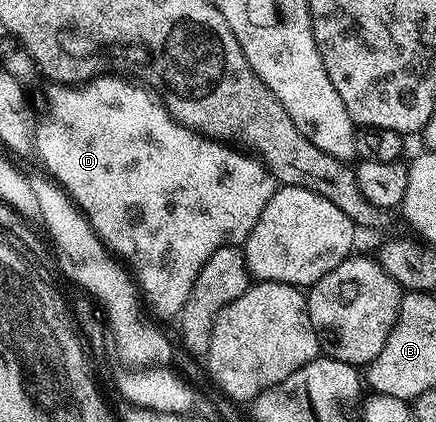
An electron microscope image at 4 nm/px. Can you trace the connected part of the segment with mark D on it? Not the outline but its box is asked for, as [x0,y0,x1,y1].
[34,73,276,321]

